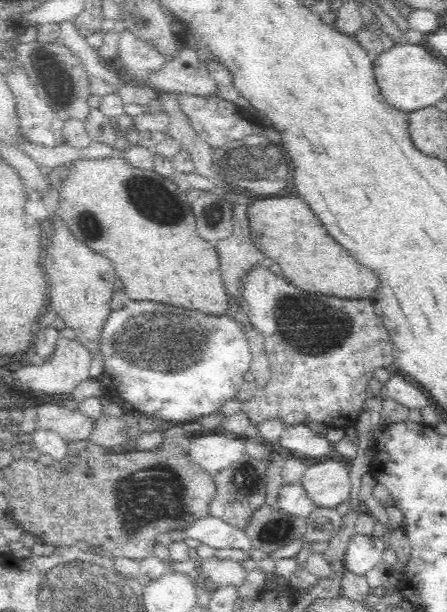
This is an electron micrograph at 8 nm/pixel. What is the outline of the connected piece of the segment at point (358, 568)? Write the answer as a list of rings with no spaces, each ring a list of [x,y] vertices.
[[[355,534],[348,542],[344,566],[350,572],[365,577],[370,570],[381,564],[381,553],[376,550],[372,537]]]

